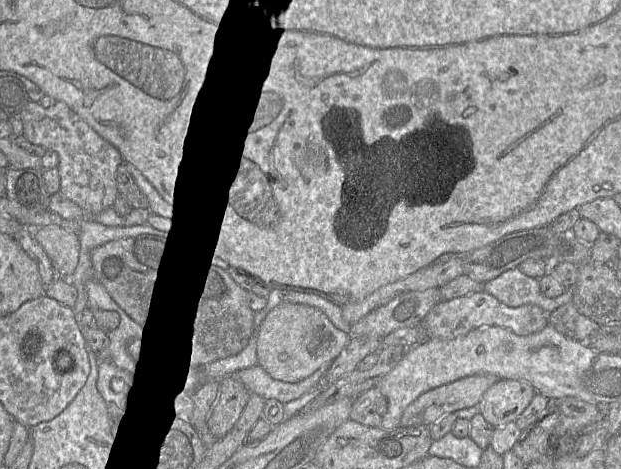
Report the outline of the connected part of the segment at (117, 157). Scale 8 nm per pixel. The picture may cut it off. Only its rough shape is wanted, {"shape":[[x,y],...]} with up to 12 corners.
{"shape":[[62,101],[20,110],[25,138],[58,154],[59,193],[86,218],[113,205],[123,163]]}

